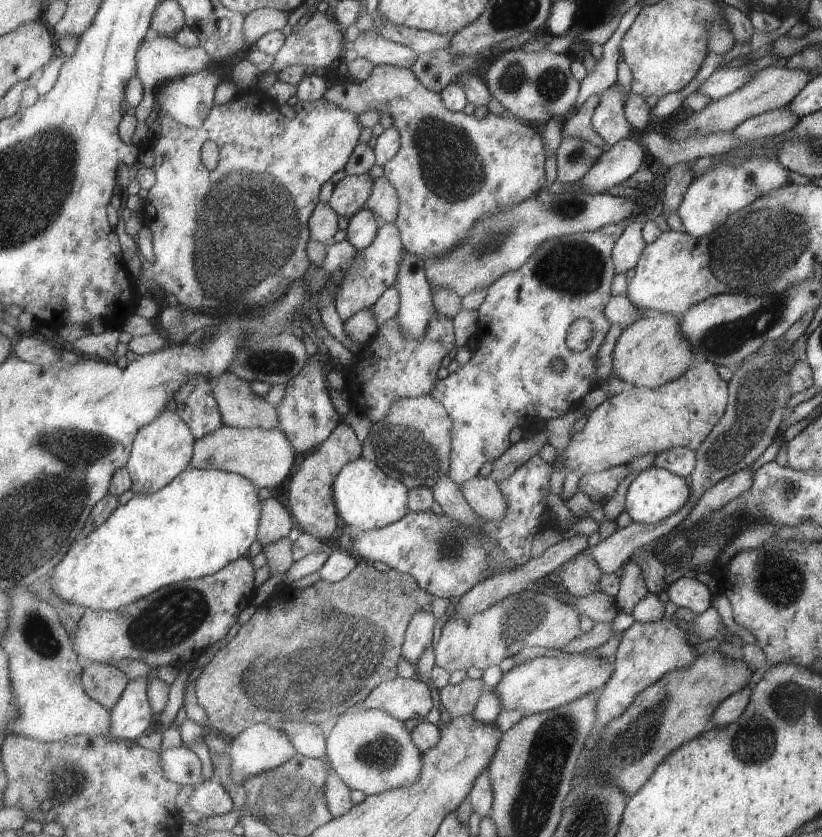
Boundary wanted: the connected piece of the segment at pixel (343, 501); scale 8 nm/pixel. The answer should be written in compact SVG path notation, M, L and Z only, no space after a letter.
M366 458L351 462L335 484L335 495L344 523L373 531L406 518L411 510L411 489L403 480L391 477L376 462Z

